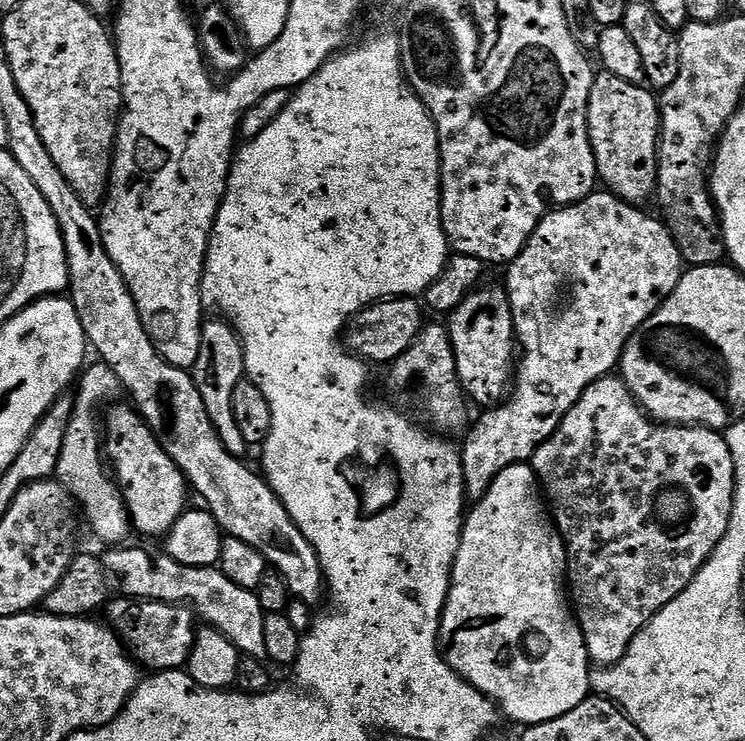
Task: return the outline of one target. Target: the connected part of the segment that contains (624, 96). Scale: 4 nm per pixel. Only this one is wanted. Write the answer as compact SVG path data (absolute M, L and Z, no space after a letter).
M601 71L593 79L588 103L588 137L596 159L596 174L603 187L613 196L619 196L628 204L644 206L656 195L656 175L658 174L658 158L660 157L660 104L656 101L657 93L644 84L622 82L622 78L614 78L614 74Z

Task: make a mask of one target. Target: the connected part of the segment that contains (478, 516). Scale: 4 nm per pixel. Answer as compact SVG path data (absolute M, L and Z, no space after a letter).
M525 462L506 466L498 478L479 497L476 505L471 505L464 522L464 531L460 533L460 549L456 555L456 561L452 567L452 588L448 592L446 605L446 656L449 661L458 663L458 671L465 680L469 680L477 690L488 695L492 703L496 705L501 713L504 712L512 720L520 724L548 724L563 721L587 696L590 696L592 687L590 678L592 668L586 650L584 635L580 624L576 620L576 613L570 603L570 592L566 587L568 574L568 550L564 547L564 539L560 537L560 530L556 527L555 519L550 515L546 507L545 497L542 495L539 480L536 479L536 472L532 469L531 463Z

